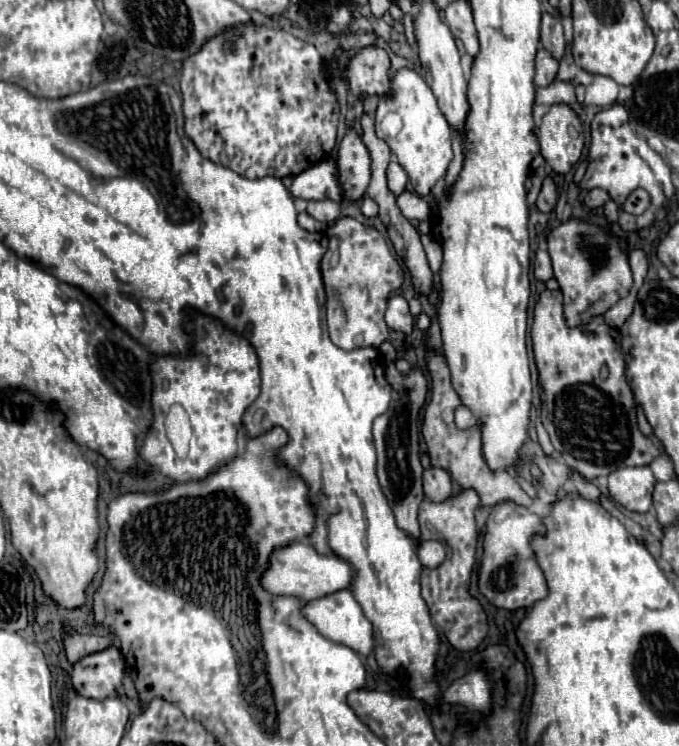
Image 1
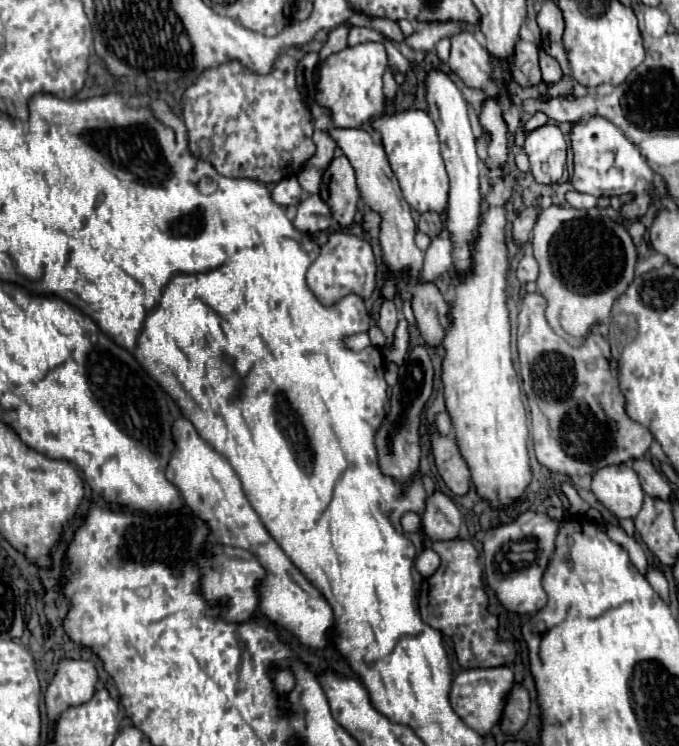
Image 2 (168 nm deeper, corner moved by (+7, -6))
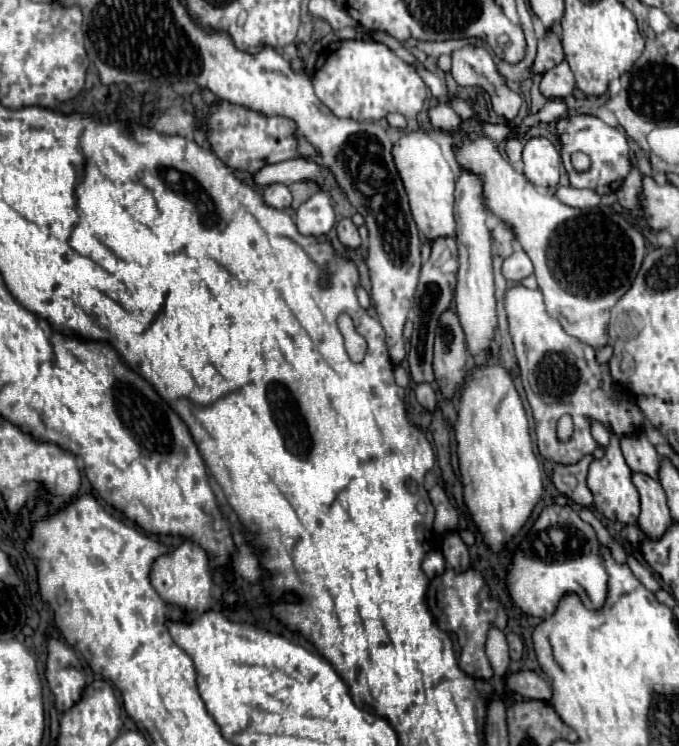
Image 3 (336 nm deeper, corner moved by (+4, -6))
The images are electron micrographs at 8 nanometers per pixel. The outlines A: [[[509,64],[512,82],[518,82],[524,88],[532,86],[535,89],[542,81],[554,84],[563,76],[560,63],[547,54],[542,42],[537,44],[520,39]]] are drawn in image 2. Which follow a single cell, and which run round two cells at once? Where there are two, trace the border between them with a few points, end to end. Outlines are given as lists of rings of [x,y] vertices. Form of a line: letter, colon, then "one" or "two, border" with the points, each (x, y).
A: two, border (538, 44), (538, 64), (542, 80)

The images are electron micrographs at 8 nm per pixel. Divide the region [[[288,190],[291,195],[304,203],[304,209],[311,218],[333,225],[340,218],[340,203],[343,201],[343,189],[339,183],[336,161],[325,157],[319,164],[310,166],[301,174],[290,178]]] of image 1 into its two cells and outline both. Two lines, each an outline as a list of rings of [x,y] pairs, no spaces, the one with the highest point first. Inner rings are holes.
[[[325,157],[319,164],[310,166],[301,174],[290,178],[288,190],[296,201],[343,201],[343,189],[339,183],[336,161],[331,157]]]
[[[334,200],[306,201],[304,209],[311,218],[324,223],[325,227],[333,225],[340,218],[340,203]]]

